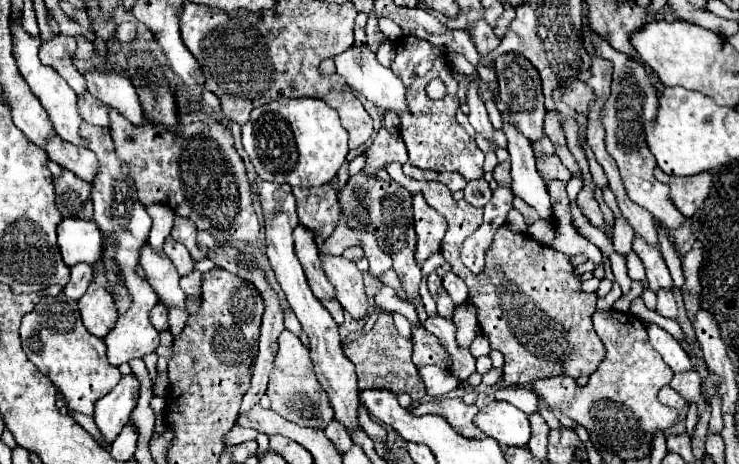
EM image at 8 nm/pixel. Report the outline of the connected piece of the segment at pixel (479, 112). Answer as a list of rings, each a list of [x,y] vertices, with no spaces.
[[[468,77],[470,81],[470,91],[468,91],[468,105],[470,105],[470,125],[476,129],[476,133],[480,133],[484,139],[488,139],[492,143],[492,149],[496,151],[496,141],[494,141],[494,127],[488,119],[488,113],[486,113],[486,107],[478,95],[478,87],[474,83],[472,77]]]

